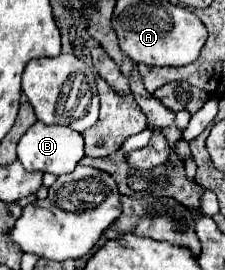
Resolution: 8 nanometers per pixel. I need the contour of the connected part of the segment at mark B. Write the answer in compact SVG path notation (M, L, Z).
M35 122L19 140L17 144L17 156L21 164L27 170L41 170L41 172L53 172L53 174L67 174L73 172L73 168L79 164L79 160L85 156L83 152L83 136L67 126L47 126L43 122Z

